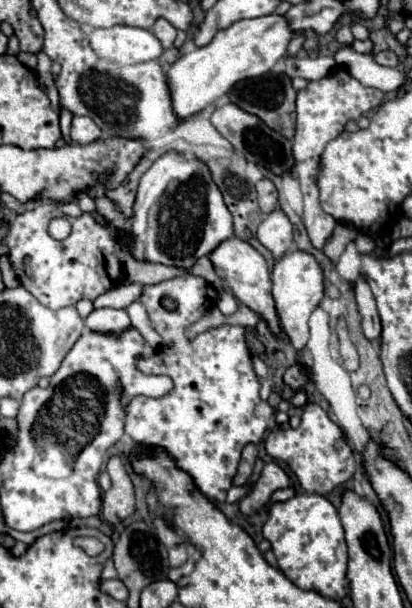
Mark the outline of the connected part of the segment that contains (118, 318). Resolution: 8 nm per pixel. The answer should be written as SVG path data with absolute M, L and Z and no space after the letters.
M94 309L84 323L98 333L120 333L130 327L130 317L124 309Z

